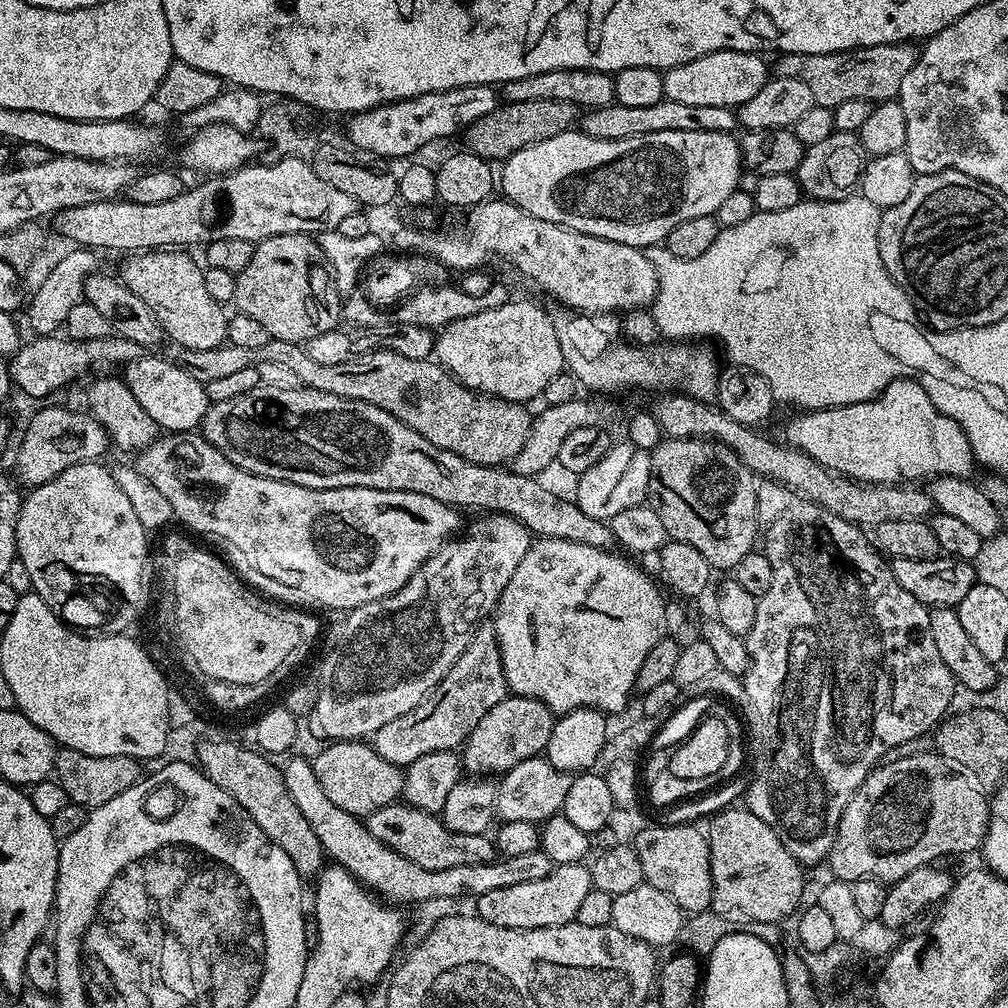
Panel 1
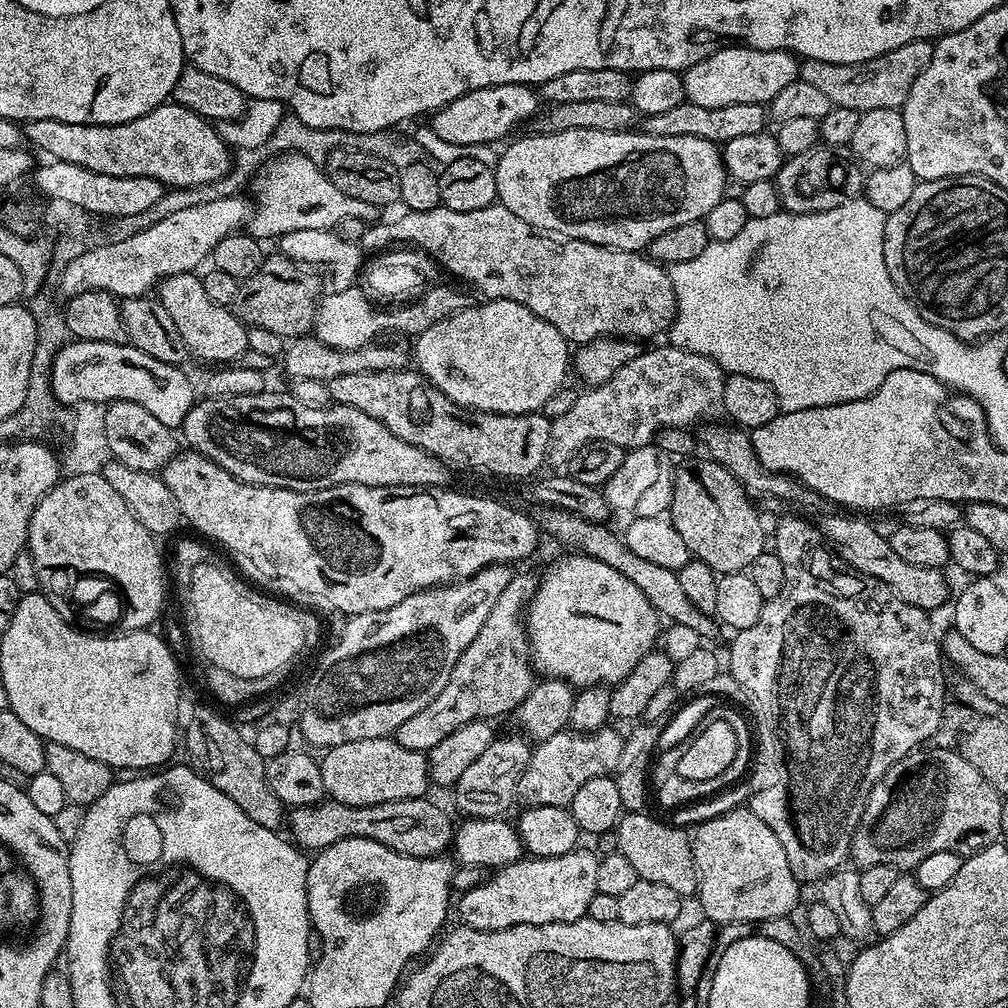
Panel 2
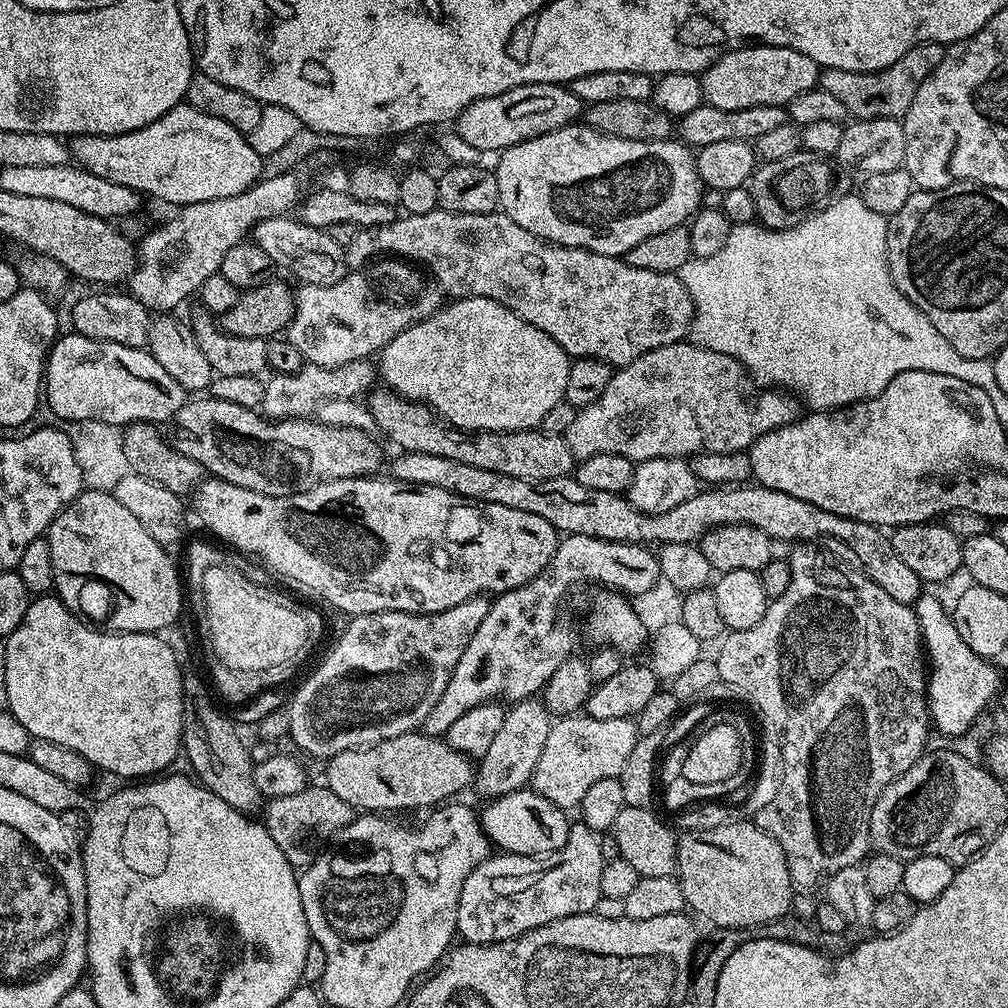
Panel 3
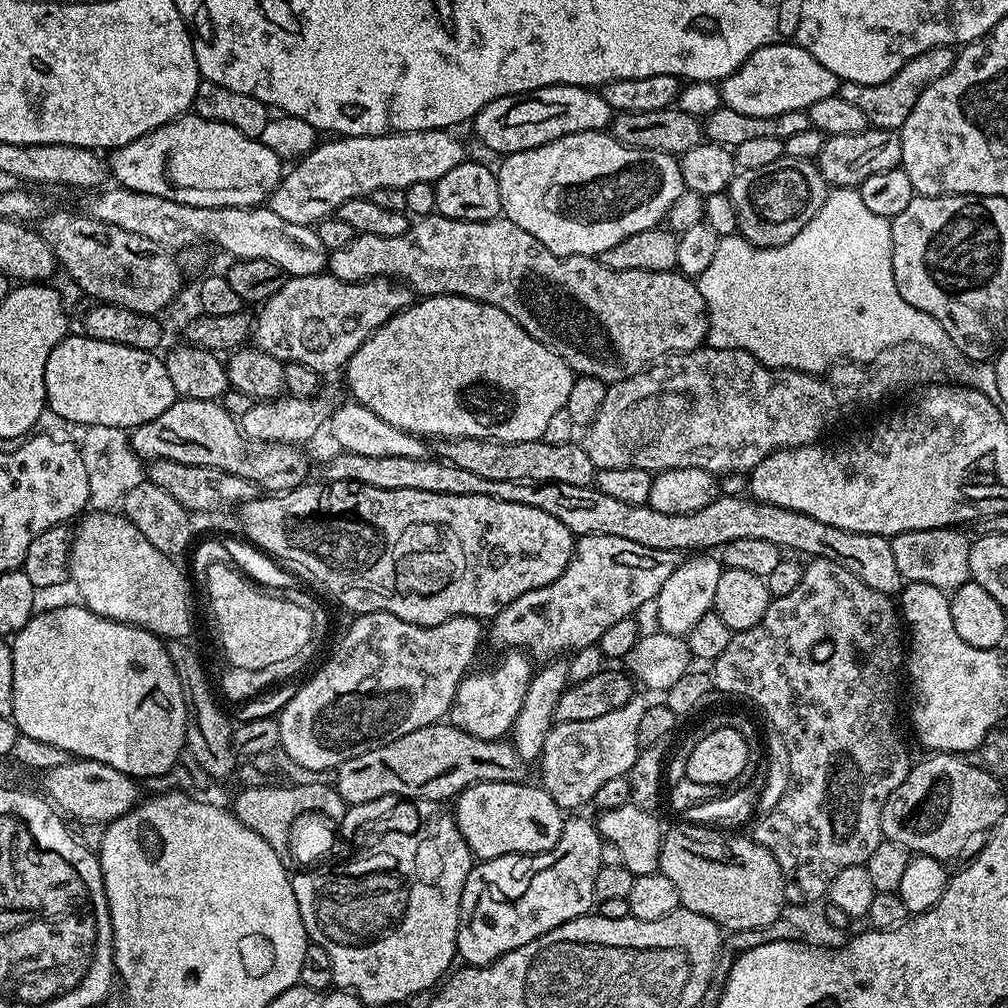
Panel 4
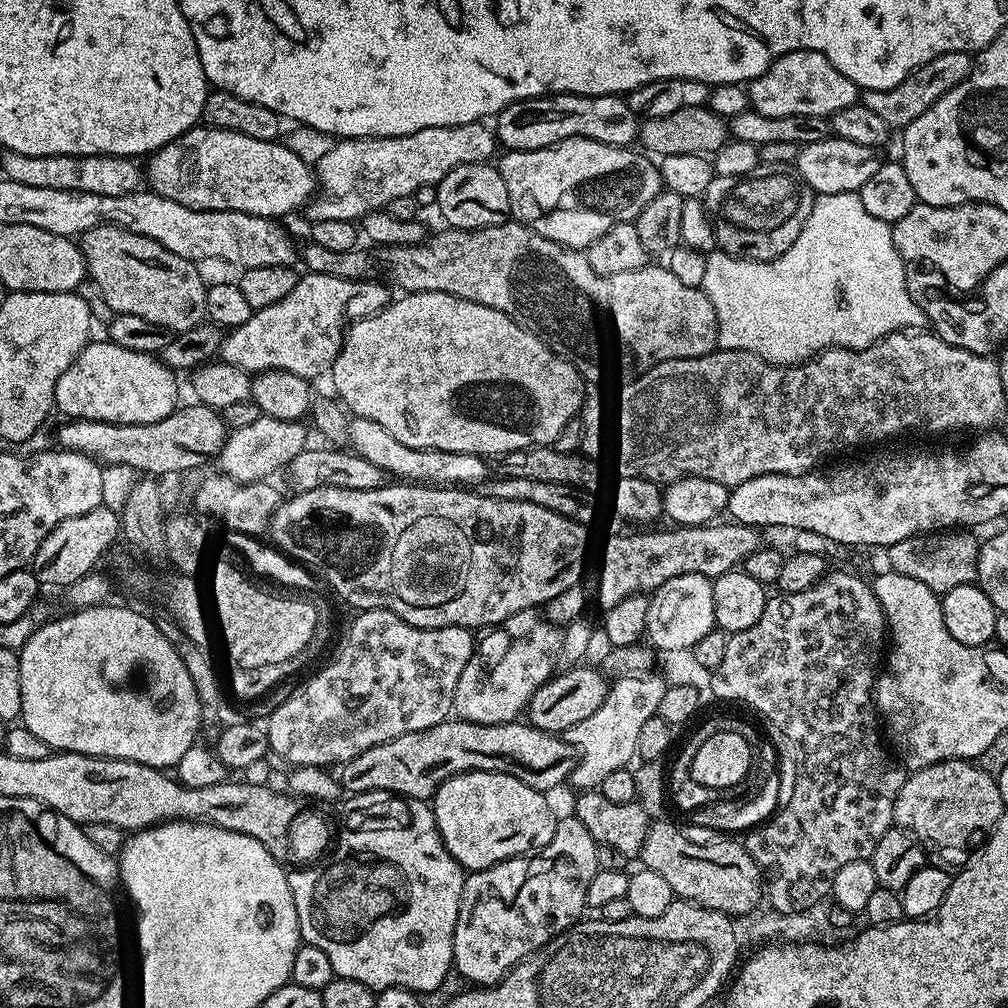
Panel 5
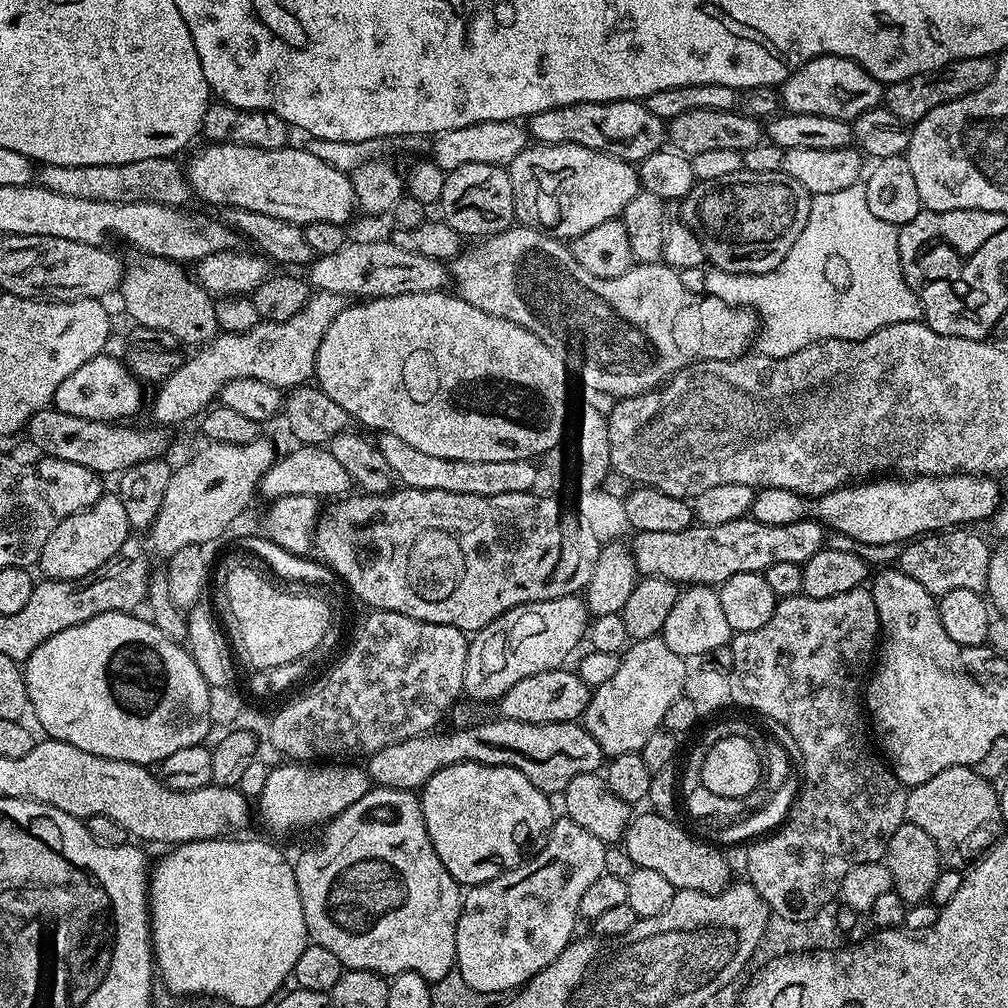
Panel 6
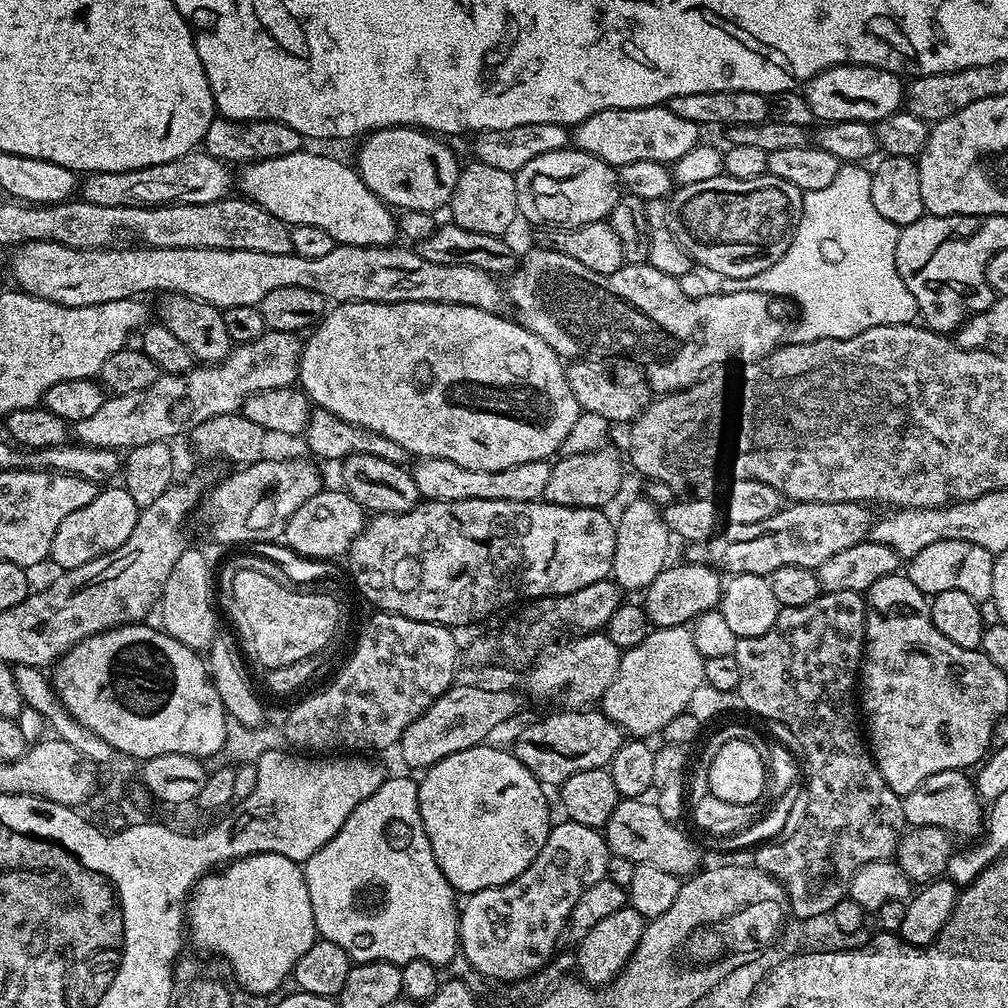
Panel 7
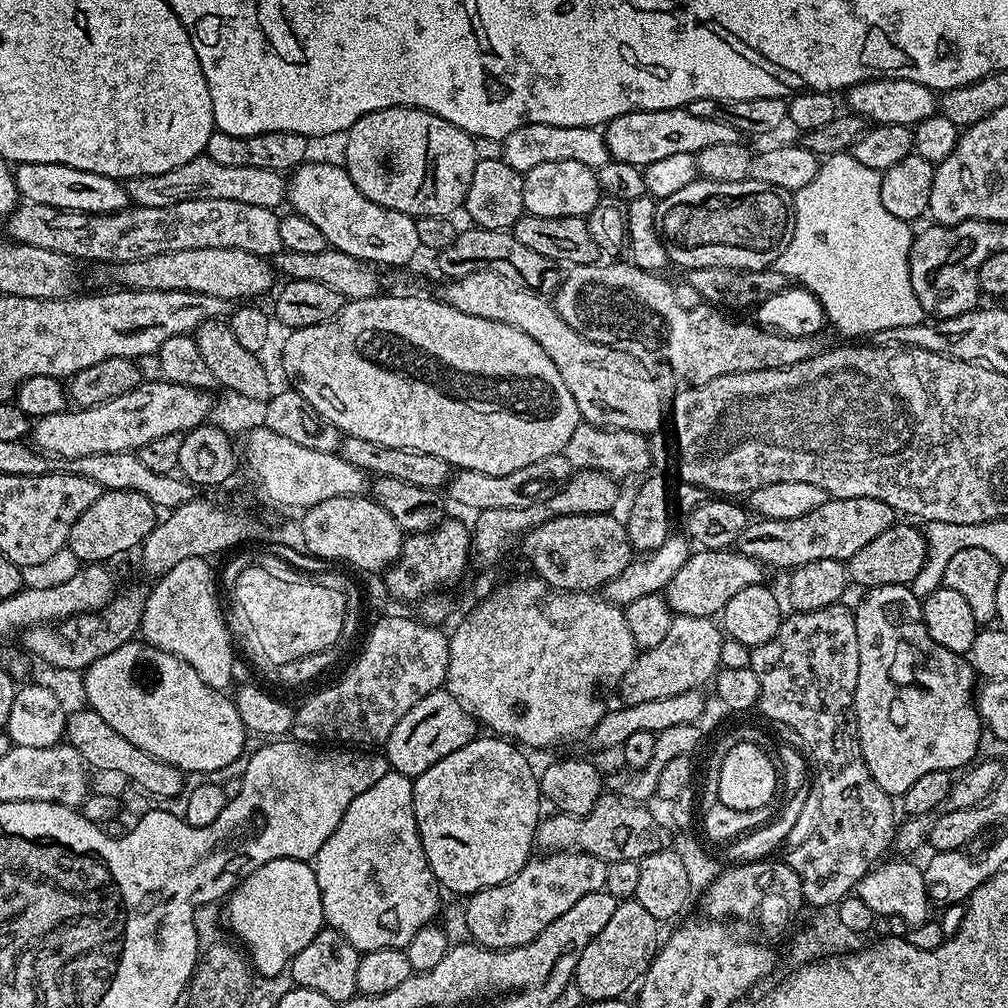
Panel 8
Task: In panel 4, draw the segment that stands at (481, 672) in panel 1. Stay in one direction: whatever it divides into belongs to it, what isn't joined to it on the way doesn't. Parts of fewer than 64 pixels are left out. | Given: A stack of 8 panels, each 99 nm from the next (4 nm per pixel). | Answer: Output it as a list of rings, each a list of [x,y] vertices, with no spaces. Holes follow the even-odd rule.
[[[581,536],[575,541],[566,570],[557,580],[522,594],[522,598],[516,598],[491,617],[492,636],[505,644],[505,649],[524,649],[533,657],[543,658],[599,645],[602,634],[614,622],[635,617],[644,602],[656,599],[677,563],[677,553],[670,550],[638,546],[638,542],[626,542],[626,538]]]

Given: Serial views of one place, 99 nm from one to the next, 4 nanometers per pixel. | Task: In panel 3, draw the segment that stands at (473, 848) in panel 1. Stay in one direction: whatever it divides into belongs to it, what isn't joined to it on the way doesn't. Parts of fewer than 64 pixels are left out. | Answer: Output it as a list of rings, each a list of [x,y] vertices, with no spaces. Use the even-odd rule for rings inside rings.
[[[309,786],[298,790],[298,794],[273,796],[263,805],[263,810],[264,829],[268,831],[270,838],[274,838],[274,842],[278,842],[278,850],[286,854],[286,862],[290,862],[290,866],[297,870],[305,867],[306,859],[304,860],[304,852],[300,847],[311,832],[321,832],[322,835],[331,837],[350,826],[358,815],[357,809],[352,808],[350,802],[342,802],[342,798],[338,798],[338,794],[334,794],[334,790],[326,786]]]

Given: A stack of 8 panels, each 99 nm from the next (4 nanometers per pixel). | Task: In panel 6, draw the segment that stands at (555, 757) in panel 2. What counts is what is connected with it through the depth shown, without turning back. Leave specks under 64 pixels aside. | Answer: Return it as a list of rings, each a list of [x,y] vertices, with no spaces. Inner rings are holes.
[[[661,638],[637,640],[620,656],[620,669],[616,672],[615,680],[602,682],[589,695],[582,717],[584,729],[594,738],[594,742],[598,742],[605,757],[639,752],[642,746],[646,746],[648,735],[663,725],[666,706],[670,706],[670,702],[677,700],[685,691],[685,672],[685,661],[678,654],[672,653]]]

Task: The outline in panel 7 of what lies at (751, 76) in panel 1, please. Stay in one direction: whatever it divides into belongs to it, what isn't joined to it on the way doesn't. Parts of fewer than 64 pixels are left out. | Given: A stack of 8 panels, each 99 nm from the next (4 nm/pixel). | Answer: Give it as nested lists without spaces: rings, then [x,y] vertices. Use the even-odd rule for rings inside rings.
[[[839,64],[822,70],[803,85],[802,91],[813,117],[820,122],[862,121],[875,124],[899,111],[906,98],[905,83],[897,73],[865,64]]]

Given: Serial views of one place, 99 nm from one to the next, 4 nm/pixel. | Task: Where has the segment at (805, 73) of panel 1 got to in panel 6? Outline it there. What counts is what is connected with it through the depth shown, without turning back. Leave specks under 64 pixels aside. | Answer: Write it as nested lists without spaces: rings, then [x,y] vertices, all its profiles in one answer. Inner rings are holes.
[[[991,56],[954,60],[944,68],[935,68],[926,74],[914,74],[914,78],[899,80],[883,89],[883,107],[890,109],[899,120],[915,122],[921,120],[934,106],[954,102],[974,90],[982,90],[994,78],[996,60]]]

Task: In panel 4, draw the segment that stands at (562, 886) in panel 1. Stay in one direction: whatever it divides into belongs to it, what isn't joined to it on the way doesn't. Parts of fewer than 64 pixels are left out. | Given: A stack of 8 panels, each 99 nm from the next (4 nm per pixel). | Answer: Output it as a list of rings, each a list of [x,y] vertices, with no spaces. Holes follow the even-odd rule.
[[[584,814],[565,819],[564,833],[549,852],[515,852],[473,863],[466,886],[462,886],[456,935],[456,951],[465,965],[493,964],[502,954],[593,911],[597,903],[594,878],[598,878],[602,864],[602,837],[595,823],[580,815]]]

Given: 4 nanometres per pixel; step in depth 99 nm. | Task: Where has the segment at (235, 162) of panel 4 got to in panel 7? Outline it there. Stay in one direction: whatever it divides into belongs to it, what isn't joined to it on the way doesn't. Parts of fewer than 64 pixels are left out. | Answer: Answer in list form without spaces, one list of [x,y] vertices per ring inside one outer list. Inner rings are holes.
[[[301,150],[286,154],[286,158],[259,160],[241,172],[241,193],[286,225],[322,226],[337,244],[350,246],[382,248],[397,239],[398,220],[393,209],[375,196],[351,163]]]

